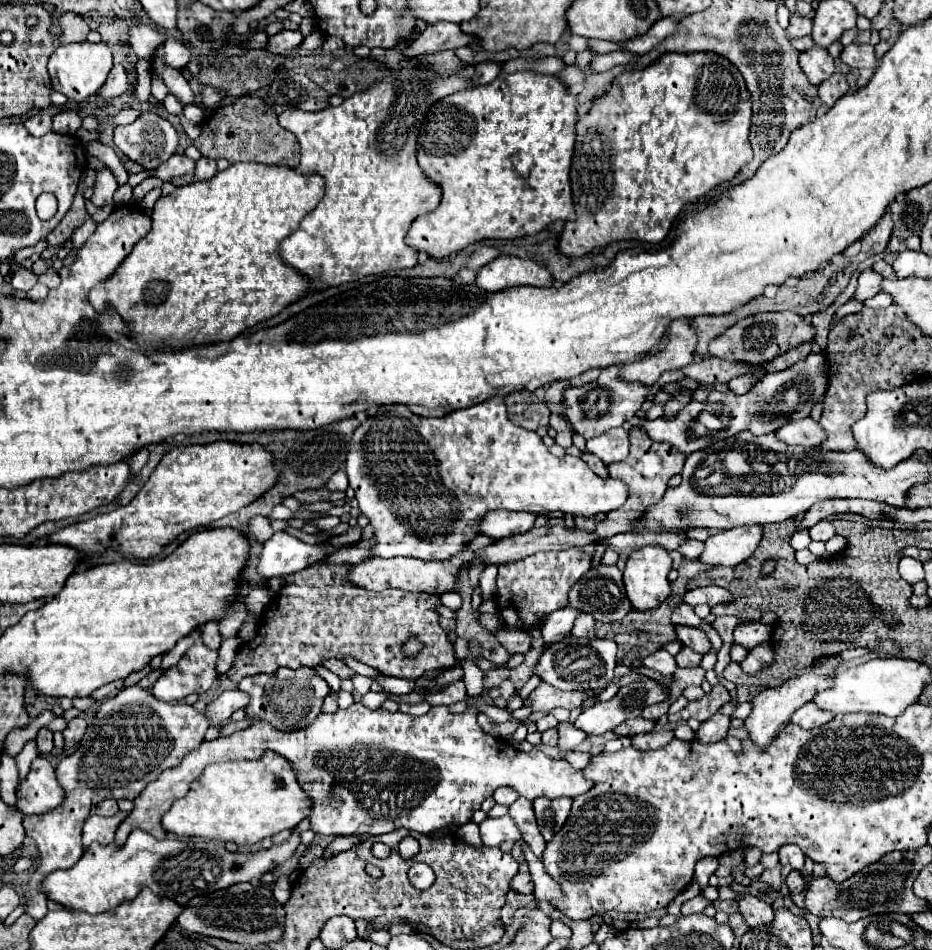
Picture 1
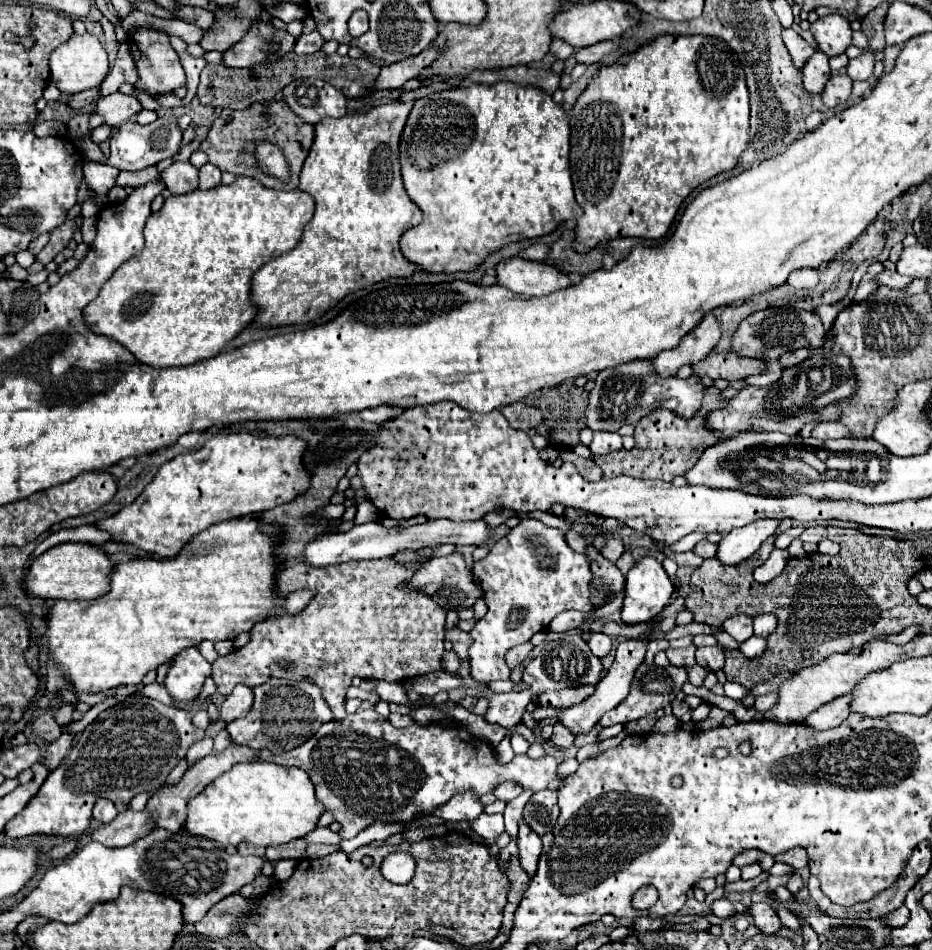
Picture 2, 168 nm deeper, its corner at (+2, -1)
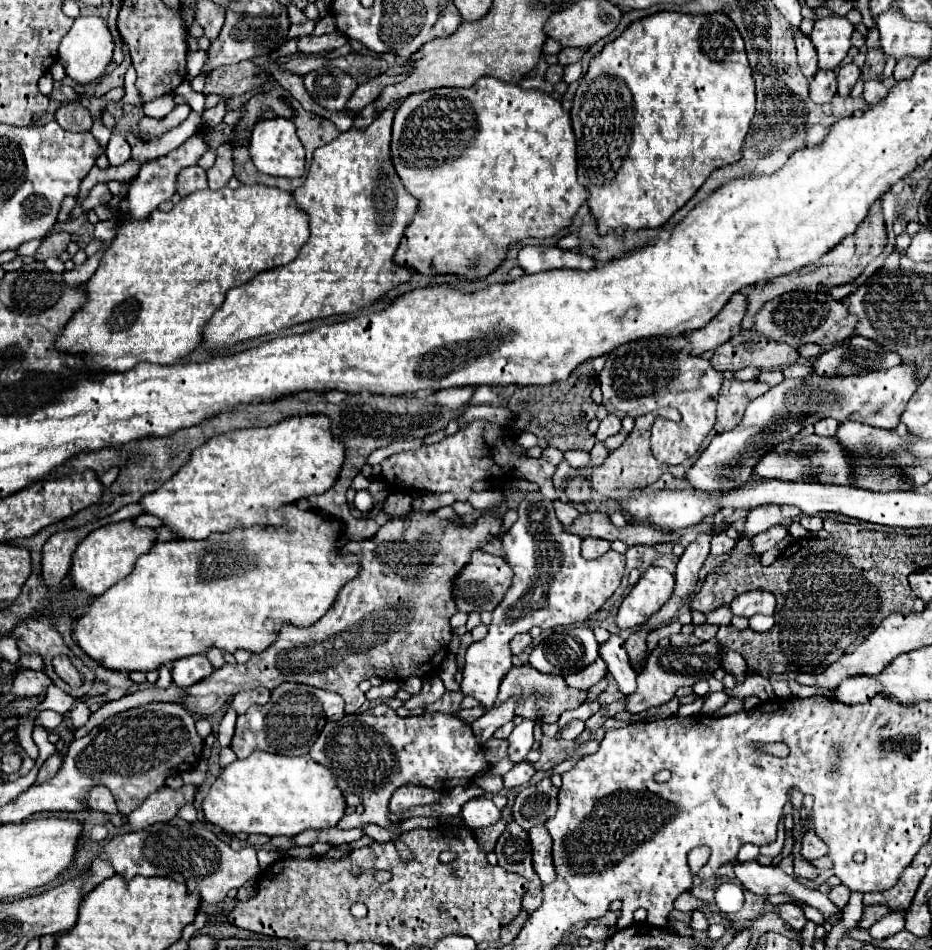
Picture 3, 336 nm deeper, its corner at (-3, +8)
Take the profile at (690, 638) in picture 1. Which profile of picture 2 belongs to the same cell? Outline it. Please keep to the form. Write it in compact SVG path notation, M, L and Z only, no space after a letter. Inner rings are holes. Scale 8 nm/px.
M698 647L696 663L706 671L720 671L724 667L724 651L720 647Z

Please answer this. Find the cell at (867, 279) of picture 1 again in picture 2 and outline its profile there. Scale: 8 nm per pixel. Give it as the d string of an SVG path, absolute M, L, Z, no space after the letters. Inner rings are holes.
M884 269L880 275L878 275L878 283L880 285L888 285L892 289L904 289L912 283L914 279L912 277L906 277L906 275L900 275L898 271L888 271Z

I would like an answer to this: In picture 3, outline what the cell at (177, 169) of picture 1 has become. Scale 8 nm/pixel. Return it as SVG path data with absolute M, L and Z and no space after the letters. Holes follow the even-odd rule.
M189 166L189 168L183 168L177 176L177 192L181 196L187 196L191 192L197 192L197 190L205 190L207 188L207 172L201 168L201 166Z

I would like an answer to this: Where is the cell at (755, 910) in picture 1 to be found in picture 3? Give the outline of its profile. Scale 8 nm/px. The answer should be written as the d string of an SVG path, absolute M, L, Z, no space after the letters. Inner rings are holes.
M779 904L777 906L777 912L779 912L779 918L785 922L785 924L789 924L791 928L795 928L795 930L803 930L803 926L805 926L805 916L803 916L803 912L795 906L795 904Z

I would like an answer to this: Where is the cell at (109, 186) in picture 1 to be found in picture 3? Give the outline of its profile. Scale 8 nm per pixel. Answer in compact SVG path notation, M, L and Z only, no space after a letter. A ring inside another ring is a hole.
M113 134L107 148L105 148L105 154L107 154L111 166L121 166L131 158L131 146L125 142L123 136Z

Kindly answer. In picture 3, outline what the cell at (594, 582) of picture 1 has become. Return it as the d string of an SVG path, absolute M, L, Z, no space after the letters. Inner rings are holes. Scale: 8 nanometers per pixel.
M583 538L583 544L581 544L581 554L583 558L587 560L593 560L593 558L599 558L603 554L607 554L611 550L611 542L607 540L601 540L601 538Z

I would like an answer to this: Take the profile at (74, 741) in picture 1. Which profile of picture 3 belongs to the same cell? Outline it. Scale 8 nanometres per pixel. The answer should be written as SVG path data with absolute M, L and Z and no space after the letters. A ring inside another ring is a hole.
M51 754L51 756L49 756L45 762L43 762L43 766L39 768L37 782L45 782L45 780L53 778L53 776L57 774L57 770L59 770L61 762L63 762L63 756L61 756L61 754Z

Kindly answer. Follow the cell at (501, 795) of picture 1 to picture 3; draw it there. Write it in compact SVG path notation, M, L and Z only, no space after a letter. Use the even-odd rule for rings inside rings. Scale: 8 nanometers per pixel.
M519 762L519 764L515 764L515 766L503 776L503 784L505 784L507 790L511 790L511 788L523 788L523 786L529 784L529 780L531 780L533 774L535 774L533 764L529 764L529 762Z

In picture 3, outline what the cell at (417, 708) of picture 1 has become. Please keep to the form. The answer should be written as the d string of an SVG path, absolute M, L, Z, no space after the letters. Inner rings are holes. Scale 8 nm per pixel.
M529 494L519 504L517 514L517 522L501 540L503 558L513 570L511 586L495 606L485 638L467 648L467 664L461 680L461 692L483 702L485 708L495 706L499 682L513 668L513 654L509 648L511 638L529 632L533 626L553 628L589 620L589 616L595 614L617 590L625 568L625 556L613 550L601 558L585 560L581 556L581 538L567 532L557 520L551 500L539 494Z

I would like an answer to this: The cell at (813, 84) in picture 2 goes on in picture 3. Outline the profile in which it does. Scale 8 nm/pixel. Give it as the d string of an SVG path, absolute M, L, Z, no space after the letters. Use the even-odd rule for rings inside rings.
M817 70L817 74L809 82L809 90L811 90L813 102L819 102L819 104L829 102L837 92L835 72L833 70Z

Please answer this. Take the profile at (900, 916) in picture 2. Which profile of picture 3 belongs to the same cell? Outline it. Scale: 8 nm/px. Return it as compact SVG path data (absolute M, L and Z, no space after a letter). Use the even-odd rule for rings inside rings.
M869 906L869 908L863 912L863 918L859 920L859 926L863 926L863 928L871 928L879 918L883 918L883 916L891 914L891 912L899 912L901 916L905 916L903 910L889 910L887 906Z

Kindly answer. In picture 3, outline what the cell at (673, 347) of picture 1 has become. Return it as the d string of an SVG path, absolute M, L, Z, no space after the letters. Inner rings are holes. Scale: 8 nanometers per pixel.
M733 294L733 298L723 306L717 318L713 318L701 330L689 334L687 340L691 346L691 356L701 356L705 350L715 350L717 346L727 342L733 330L739 328L745 308L747 308L747 298L743 294Z

